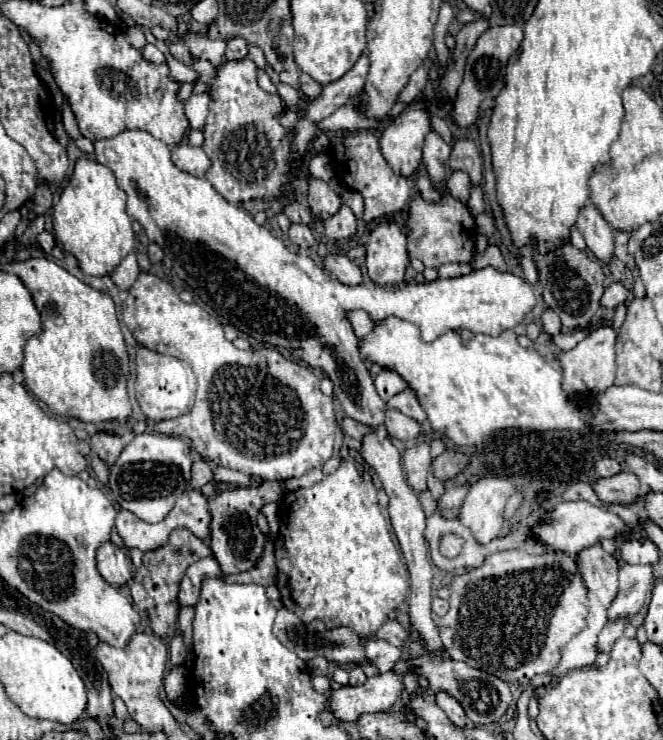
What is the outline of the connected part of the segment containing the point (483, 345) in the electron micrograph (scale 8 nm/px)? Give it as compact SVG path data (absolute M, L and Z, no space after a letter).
M354 310L348 314L348 320L354 326L356 336L362 340L360 354L364 360L376 362L382 368L398 372L406 384L416 392L420 406L428 414L432 428L446 436L460 448L480 446L494 430L530 430L530 432L548 432L548 430L574 430L584 432L588 424L584 422L584 410L568 400L568 394L562 390L562 374L552 368L536 350L522 348L516 342L514 330L502 332L500 336L474 336L468 344L462 344L458 332L448 332L432 344L420 340L420 332L414 324L398 318L388 318L384 322L372 322L368 312Z

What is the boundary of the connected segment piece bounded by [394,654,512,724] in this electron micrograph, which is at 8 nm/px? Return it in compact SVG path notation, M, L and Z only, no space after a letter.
M432 654L432 656L420 656L416 660L398 660L396 666L394 666L394 672L404 674L410 666L416 666L416 672L424 674L428 678L430 686L428 686L426 694L436 694L440 690L452 694L460 702L460 706L464 708L466 716L474 724L492 724L492 722L500 720L502 714L508 710L508 706L512 702L510 688L508 688L508 684L504 680L500 680L496 676L490 676L490 674L486 674L482 670L470 668L464 662L454 662L448 656Z

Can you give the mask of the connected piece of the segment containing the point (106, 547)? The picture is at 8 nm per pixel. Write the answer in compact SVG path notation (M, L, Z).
M112 542L102 544L98 548L96 560L98 560L98 572L102 574L102 578L108 584L120 588L132 580L130 560L128 560L126 552L122 548L118 548L116 544L112 544Z

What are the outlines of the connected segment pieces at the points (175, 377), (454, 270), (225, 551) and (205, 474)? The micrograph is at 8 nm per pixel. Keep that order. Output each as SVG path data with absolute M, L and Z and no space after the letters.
M138 346L136 370L138 370L136 400L148 420L152 420L152 422L170 420L170 418L186 414L192 408L194 394L196 394L196 378L194 378L194 372L190 368L184 368L184 364L180 360L158 354L144 346Z
M446 264L438 268L438 277L441 279L456 278L456 276L464 276L472 270L470 264Z
M262 482L258 488L236 488L236 490L220 490L214 498L210 498L212 512L212 534L210 548L216 556L224 574L240 574L254 568L264 552L266 536L256 526L256 516L266 502L280 500L282 482Z
M196 460L192 466L192 480L190 486L192 488L202 488L204 484L208 484L214 478L214 472L210 468L210 464L206 460Z

